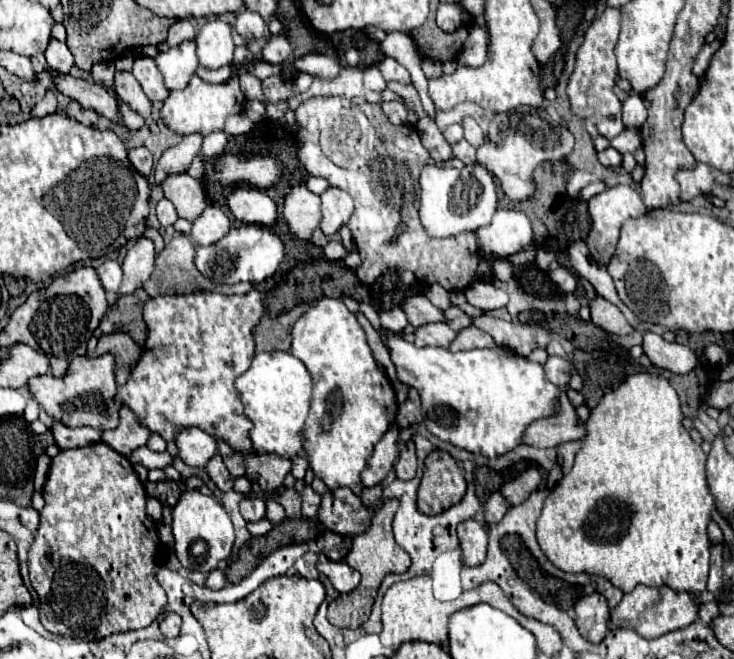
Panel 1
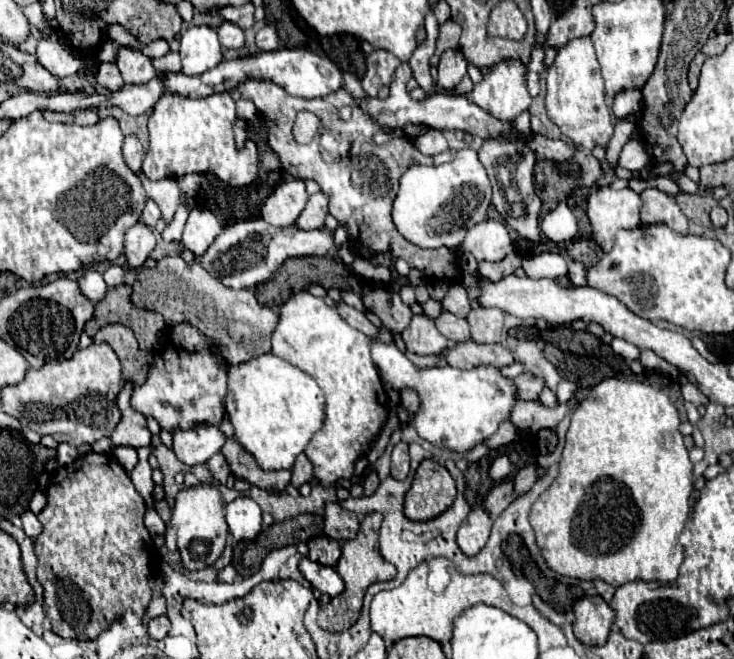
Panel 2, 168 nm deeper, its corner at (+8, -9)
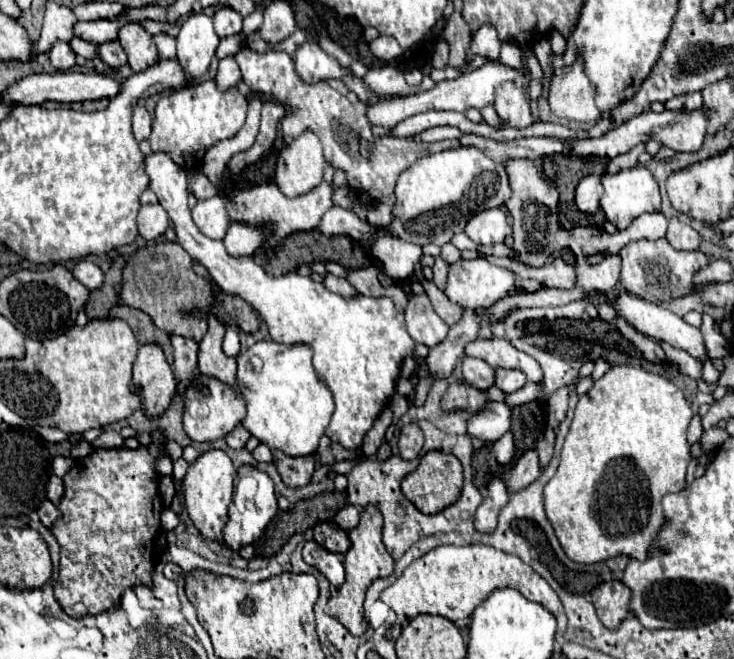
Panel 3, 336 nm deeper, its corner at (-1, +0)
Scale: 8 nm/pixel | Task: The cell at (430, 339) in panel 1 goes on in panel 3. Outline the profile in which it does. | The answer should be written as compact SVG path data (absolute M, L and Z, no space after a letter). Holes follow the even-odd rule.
M412 295L404 315L406 315L408 333L416 343L434 347L446 339L450 327L436 315L426 295Z

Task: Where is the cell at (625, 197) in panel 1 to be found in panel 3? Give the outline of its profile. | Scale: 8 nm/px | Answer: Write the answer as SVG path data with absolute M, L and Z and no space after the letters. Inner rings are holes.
M632 167L632 169L620 171L616 175L608 175L606 173L602 177L602 185L604 185L604 195L600 197L600 207L606 213L606 219L618 231L624 231L642 213L660 211L660 191L658 191L658 183L654 181L652 173L646 167Z

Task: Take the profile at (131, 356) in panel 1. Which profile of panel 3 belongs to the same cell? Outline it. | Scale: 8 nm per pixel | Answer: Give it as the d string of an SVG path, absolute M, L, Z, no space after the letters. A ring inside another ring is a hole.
M116 305L110 309L110 317L112 319L122 319L130 325L132 333L136 335L136 341L140 345L148 345L148 343L156 343L162 347L164 355L166 355L166 361L170 365L174 365L174 357L172 357L172 349L170 349L170 337L166 331L158 329L154 325L154 321L140 309L134 309L134 307L128 307L128 305Z

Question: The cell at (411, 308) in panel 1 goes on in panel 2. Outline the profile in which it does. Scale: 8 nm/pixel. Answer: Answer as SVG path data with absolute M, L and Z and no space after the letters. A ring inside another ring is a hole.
M383 288L369 290L367 294L363 294L363 304L371 312L375 306L375 314L381 318L383 326L393 332L401 332L411 322L411 310L401 302L397 292L389 292Z

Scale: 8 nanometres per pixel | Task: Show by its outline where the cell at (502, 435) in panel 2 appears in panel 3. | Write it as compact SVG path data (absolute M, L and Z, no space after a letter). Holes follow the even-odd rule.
M492 401L492 405L488 405L488 409L480 413L480 417L470 417L468 423L468 433L488 443L498 441L508 429L510 429L510 407L506 403L496 401Z

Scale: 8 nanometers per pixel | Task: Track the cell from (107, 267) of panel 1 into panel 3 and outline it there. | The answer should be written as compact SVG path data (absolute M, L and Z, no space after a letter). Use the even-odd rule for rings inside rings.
M82 259L82 261L76 263L76 267L72 269L72 275L74 275L84 287L88 287L90 291L100 289L100 285L104 283L104 271L102 271L96 263L86 261L86 259Z

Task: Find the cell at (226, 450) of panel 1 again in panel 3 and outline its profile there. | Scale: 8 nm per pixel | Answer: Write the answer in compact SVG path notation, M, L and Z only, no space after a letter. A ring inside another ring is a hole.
M272 451L272 453L274 453L274 465L286 487L296 489L310 483L310 477L316 467L316 455L288 457L282 451Z

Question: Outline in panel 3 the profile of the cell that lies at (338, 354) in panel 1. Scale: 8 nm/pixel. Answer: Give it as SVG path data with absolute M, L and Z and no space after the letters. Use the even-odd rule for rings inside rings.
M152 153L146 157L146 173L150 177L150 189L174 223L178 243L192 259L208 269L214 283L222 291L238 293L254 305L262 321L268 325L272 341L312 347L312 363L332 389L336 401L336 411L326 435L346 449L358 449L396 393L402 359L414 353L416 343L406 331L404 313L398 311L388 297L358 295L354 299L344 299L310 277L298 273L270 277L254 259L230 257L222 241L208 239L196 229L186 203L186 171L166 153Z

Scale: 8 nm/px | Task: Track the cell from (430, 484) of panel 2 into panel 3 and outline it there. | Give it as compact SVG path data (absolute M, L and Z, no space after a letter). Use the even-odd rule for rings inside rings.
M428 451L414 473L406 475L402 481L402 493L412 501L416 509L420 509L426 515L440 513L448 505L452 505L462 491L462 465L454 455L446 455L442 451Z

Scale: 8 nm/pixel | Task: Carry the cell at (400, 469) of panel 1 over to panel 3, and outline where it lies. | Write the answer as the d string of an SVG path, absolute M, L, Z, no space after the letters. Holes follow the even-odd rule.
M414 423L404 425L400 441L398 441L400 457L406 459L406 461L416 459L418 453L420 453L420 449L422 449L422 443L424 443L424 437L422 437L422 431L418 429L418 425L414 425Z

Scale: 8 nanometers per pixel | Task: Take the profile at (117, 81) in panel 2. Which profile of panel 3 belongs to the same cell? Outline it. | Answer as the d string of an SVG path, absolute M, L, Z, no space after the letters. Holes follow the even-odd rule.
M110 41L100 45L100 59L110 65L112 69L120 69L122 65L126 65L126 53L124 49L120 49L118 41Z

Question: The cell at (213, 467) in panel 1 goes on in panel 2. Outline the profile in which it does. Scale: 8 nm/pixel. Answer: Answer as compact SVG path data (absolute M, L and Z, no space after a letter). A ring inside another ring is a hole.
M219 452L219 454L215 454L215 456L211 456L209 458L209 470L211 470L211 474L213 474L213 478L217 480L217 482L227 482L227 476L229 476L229 466L227 466L227 460L223 458L223 454Z

